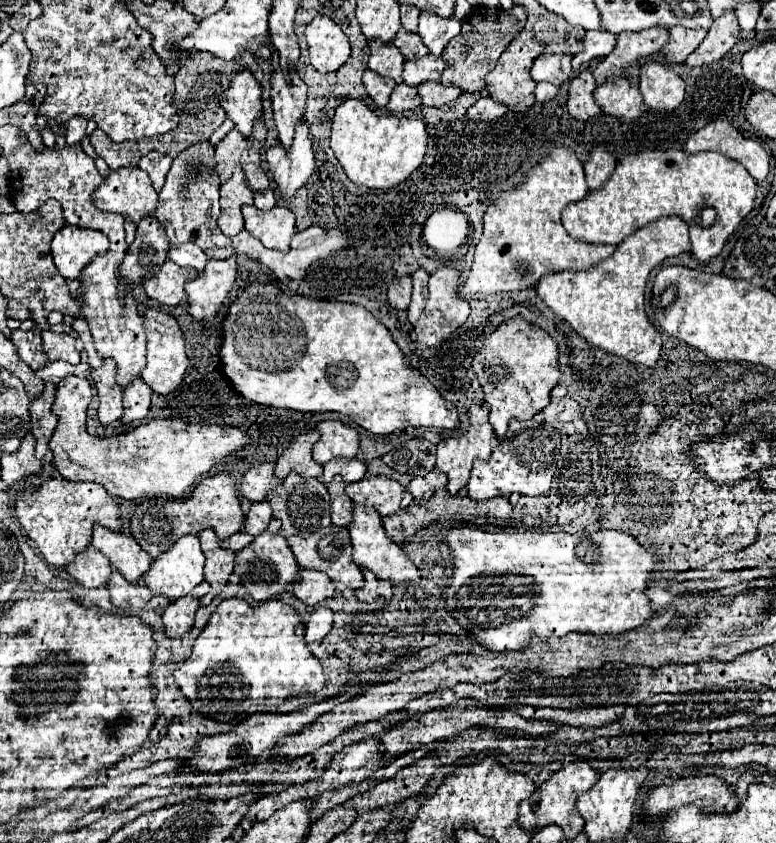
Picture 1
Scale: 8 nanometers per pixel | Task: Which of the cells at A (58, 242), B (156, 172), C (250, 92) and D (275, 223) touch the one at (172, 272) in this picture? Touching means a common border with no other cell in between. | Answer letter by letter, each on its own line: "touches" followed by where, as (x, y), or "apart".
A: apart
B: apart
C: apart
D: apart

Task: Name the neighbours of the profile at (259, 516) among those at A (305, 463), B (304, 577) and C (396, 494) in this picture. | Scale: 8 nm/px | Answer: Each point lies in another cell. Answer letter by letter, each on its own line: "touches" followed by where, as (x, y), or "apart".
A: apart
B: apart
C: apart

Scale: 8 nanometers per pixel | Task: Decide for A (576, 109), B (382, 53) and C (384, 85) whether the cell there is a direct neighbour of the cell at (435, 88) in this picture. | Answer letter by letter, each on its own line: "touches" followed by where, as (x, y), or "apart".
A: apart
B: apart
C: apart

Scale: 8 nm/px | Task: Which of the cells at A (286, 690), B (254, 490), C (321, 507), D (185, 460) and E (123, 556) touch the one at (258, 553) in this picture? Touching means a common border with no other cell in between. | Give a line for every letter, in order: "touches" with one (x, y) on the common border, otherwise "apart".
A: touches (265, 601)
B: apart
C: touches (279, 528)
D: apart
E: apart

